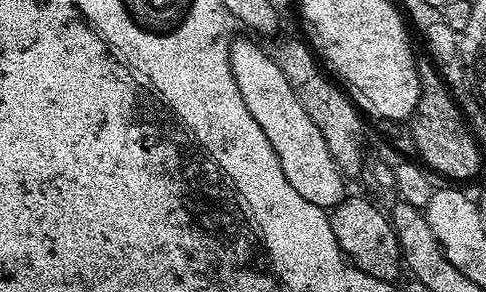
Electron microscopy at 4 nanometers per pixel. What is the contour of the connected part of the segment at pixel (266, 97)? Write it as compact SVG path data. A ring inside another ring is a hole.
M234 39L229 45L229 61L239 94L243 94L251 118L263 126L267 142L271 142L275 154L279 154L279 166L283 166L287 182L291 182L293 189L307 198L307 202L315 202L315 206L326 210L333 209L347 195L346 177L341 175L335 158L331 158L331 150L327 150L319 126L311 122L307 110L303 110L299 98L295 98L295 90L291 90L291 82L287 82L276 59L270 53L268 56L253 40Z

